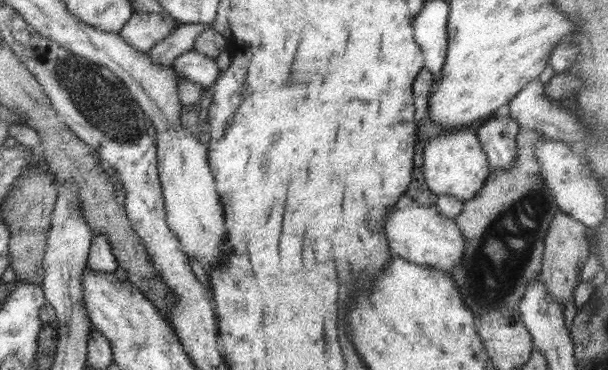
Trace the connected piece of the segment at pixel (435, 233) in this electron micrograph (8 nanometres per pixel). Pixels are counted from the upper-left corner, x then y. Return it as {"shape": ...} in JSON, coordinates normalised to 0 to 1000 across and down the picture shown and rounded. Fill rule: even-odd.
{"shape":[[[664,522],[656,532],[653,557],[635,584],[635,595],[632,624],[646,692],[729,738],[738,738],[748,719],[758,716],[766,643],[747,592],[727,581],[717,559],[689,551]]]}

